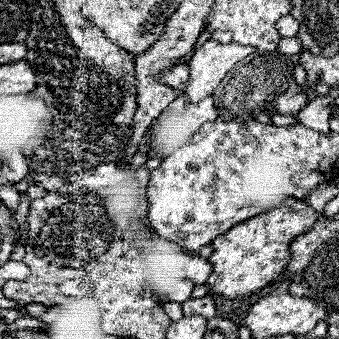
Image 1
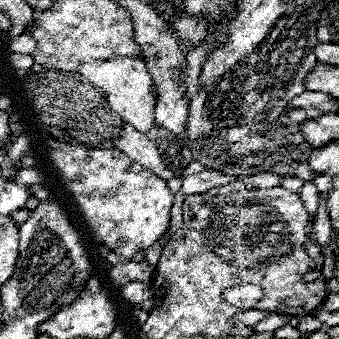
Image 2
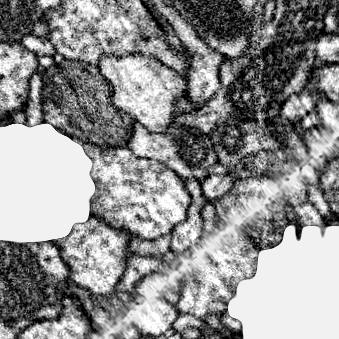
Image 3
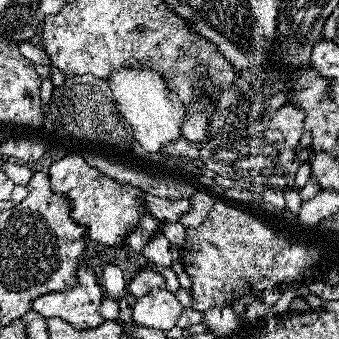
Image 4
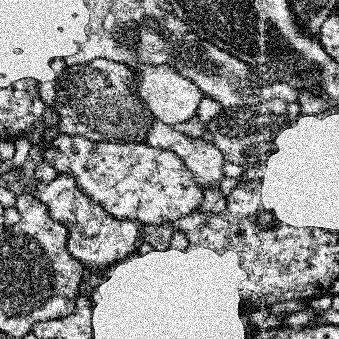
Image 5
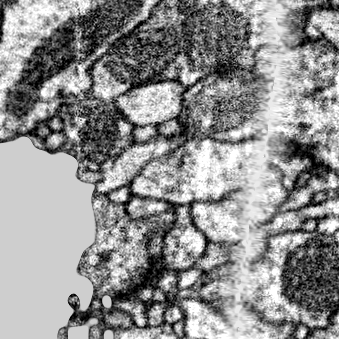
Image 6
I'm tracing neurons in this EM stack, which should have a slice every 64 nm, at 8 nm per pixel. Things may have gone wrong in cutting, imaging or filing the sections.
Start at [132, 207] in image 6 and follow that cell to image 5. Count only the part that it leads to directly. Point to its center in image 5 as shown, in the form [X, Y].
[215, 201]

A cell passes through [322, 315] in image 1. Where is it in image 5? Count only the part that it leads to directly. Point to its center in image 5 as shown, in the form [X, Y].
[77, 330]

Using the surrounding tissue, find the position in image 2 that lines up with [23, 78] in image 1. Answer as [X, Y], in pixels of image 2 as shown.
[315, 80]

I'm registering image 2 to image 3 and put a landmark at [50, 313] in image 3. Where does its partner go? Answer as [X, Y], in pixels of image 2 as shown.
[80, 300]

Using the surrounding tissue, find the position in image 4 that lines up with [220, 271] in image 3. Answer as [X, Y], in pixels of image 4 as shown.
[226, 263]

